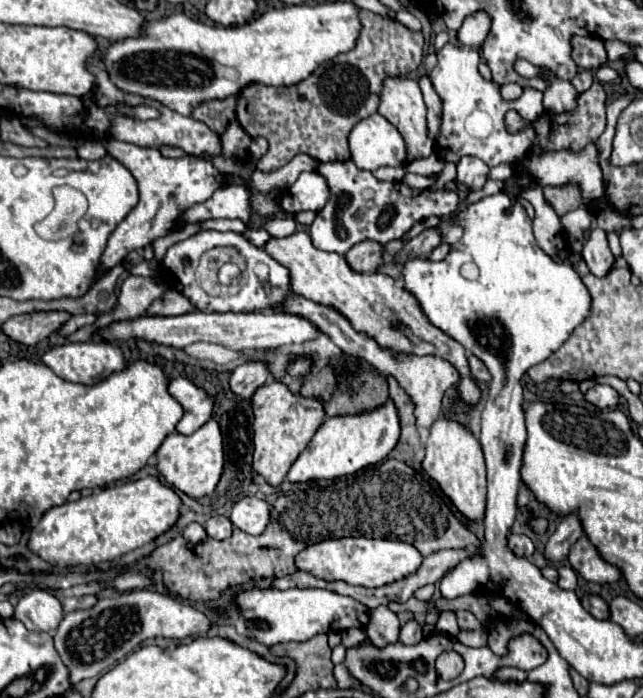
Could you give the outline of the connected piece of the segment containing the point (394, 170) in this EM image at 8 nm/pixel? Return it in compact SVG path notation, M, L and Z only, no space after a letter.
M380 167L374 171L374 177L380 181L402 181L404 167Z

